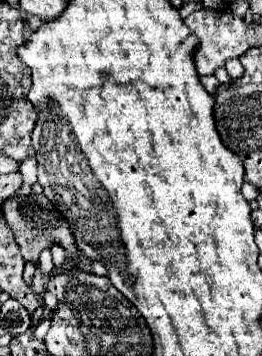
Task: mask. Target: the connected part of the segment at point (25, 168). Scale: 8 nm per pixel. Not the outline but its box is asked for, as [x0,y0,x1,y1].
[17,157,37,195]

